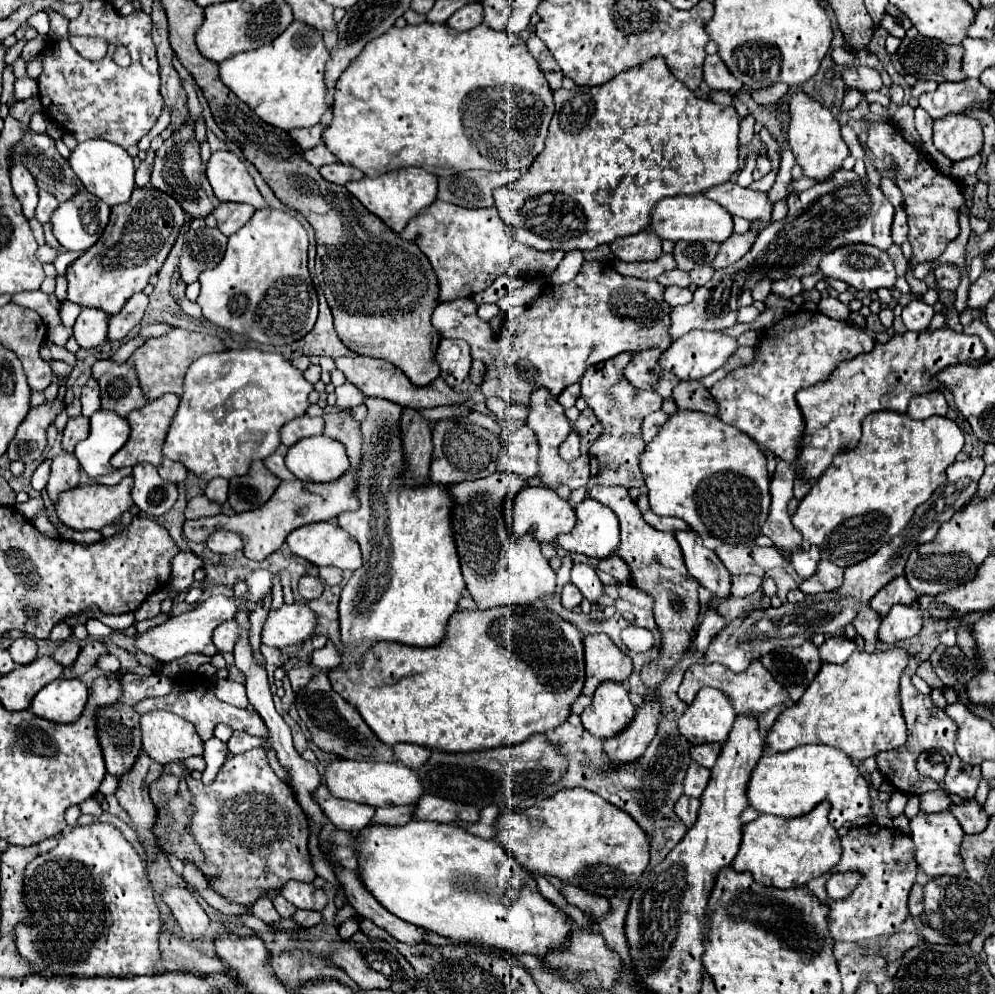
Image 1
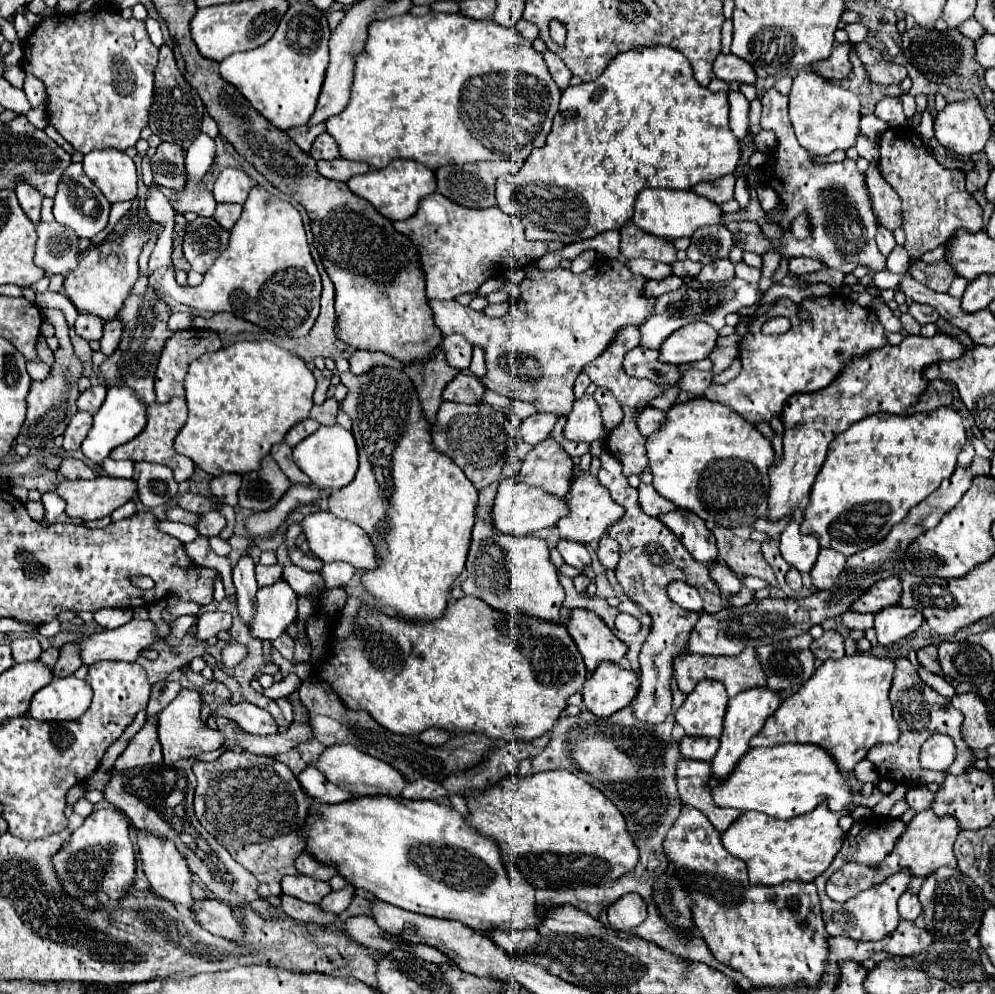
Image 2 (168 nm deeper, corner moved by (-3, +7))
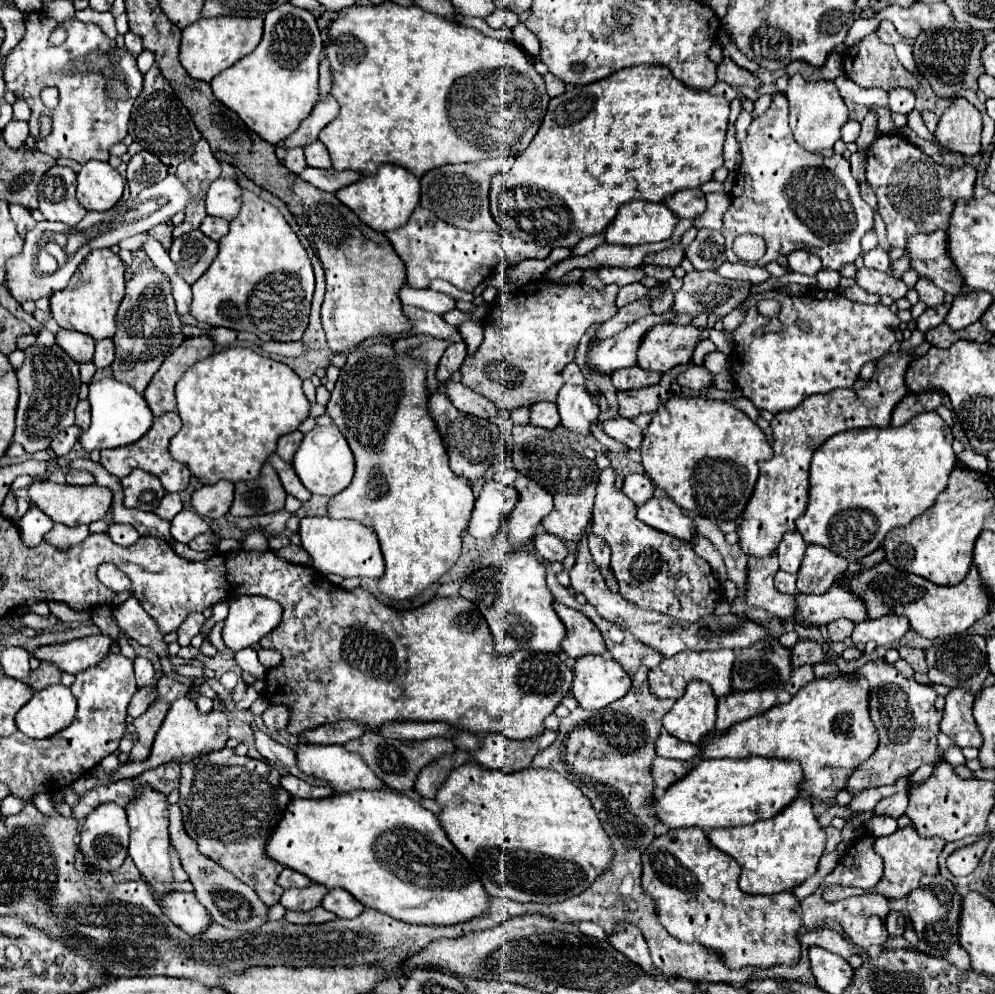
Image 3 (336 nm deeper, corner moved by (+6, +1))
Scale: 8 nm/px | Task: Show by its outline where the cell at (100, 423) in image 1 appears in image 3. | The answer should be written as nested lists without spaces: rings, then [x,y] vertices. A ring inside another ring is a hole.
[[[104,378],[100,382],[90,384],[90,406],[92,406],[92,424],[90,428],[80,436],[82,448],[90,454],[92,450],[104,450],[104,448],[120,448],[126,444],[132,444],[140,440],[148,428],[152,426],[152,412],[144,400],[142,394],[138,394],[132,386],[122,384],[114,378]]]

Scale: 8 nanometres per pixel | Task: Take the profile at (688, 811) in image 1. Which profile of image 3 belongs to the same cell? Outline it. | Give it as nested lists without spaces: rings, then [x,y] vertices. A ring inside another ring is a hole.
[[[668,830],[660,834],[642,854],[642,868],[642,888],[654,898],[662,926],[678,940],[700,942],[708,946],[708,950],[720,954],[720,960],[732,970],[746,966],[766,970],[776,964],[792,966],[800,962],[798,930],[804,924],[800,914],[800,900],[788,890],[770,896],[752,896],[742,892],[738,888],[740,866],[734,858],[710,846],[702,830]],[[698,846],[704,846],[706,850],[696,854]]]

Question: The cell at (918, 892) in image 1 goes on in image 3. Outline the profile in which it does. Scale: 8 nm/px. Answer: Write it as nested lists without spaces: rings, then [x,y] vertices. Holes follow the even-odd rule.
[[[890,912],[886,918],[886,928],[888,928],[888,934],[900,936],[906,930],[906,918],[900,912]]]

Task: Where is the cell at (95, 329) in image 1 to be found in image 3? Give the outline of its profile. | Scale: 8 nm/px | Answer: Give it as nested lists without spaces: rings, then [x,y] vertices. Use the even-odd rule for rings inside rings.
[[[60,328],[58,334],[56,334],[56,342],[76,362],[86,362],[86,360],[92,360],[92,356],[94,356],[94,342],[96,340],[92,336],[86,336],[86,334],[74,332],[74,330]]]

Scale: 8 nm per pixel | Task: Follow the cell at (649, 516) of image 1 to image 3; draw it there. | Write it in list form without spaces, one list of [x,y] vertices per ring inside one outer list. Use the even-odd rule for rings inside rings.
[[[630,474],[624,478],[622,492],[636,506],[644,506],[644,502],[648,502],[648,498],[654,498],[654,484],[646,474]]]

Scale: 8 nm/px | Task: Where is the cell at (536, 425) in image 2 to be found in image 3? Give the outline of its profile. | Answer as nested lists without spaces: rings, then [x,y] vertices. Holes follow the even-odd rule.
[[[538,402],[530,408],[530,424],[536,428],[544,428],[544,430],[552,430],[556,428],[560,422],[556,404],[550,402]]]

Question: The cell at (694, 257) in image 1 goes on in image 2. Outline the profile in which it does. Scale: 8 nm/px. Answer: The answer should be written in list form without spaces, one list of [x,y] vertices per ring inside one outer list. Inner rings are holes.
[[[723,224],[703,226],[691,236],[687,256],[693,262],[709,264],[719,258],[727,258],[733,246],[733,234]]]

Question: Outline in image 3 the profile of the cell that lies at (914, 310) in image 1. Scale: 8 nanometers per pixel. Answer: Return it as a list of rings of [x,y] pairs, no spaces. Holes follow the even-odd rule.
[[[946,294],[946,298],[944,298],[942,304],[934,306],[934,308],[928,308],[928,310],[916,320],[916,328],[918,328],[920,332],[926,332],[926,330],[938,326],[940,322],[944,322],[944,318],[946,318],[946,314],[948,314],[948,310],[950,310],[950,304],[952,304],[952,296]]]

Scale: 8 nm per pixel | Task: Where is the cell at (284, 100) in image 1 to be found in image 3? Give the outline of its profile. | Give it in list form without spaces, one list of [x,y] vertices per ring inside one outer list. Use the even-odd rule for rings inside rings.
[[[292,4],[270,10],[258,48],[212,78],[214,96],[270,144],[286,140],[318,102],[318,60],[322,40],[312,12]]]

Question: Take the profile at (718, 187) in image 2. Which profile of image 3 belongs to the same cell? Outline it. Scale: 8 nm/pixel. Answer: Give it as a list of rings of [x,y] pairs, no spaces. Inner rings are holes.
[[[700,188],[696,190],[678,190],[676,194],[668,196],[664,204],[678,214],[680,218],[696,218],[706,210],[706,196]]]

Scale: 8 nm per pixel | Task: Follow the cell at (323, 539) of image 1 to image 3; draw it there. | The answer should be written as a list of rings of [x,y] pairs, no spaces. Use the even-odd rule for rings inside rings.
[[[328,516],[302,518],[298,534],[302,538],[302,548],[312,558],[312,568],[318,570],[320,574],[338,574],[342,578],[348,576],[380,578],[384,572],[384,560],[376,534],[372,534],[370,528],[356,520],[332,520]]]

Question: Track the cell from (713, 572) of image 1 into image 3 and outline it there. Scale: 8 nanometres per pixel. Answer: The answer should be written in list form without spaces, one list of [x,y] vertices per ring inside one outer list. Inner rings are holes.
[[[668,496],[648,500],[642,508],[638,508],[638,518],[652,528],[672,534],[674,538],[690,544],[696,534],[694,520],[684,510],[680,510]]]

